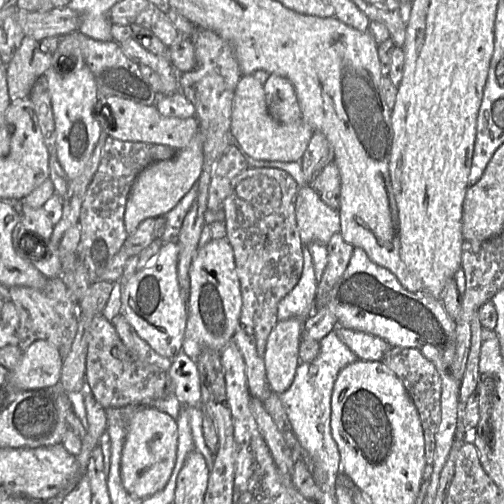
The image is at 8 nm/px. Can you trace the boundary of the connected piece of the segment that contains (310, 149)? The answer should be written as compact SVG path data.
M314 131L301 160L307 184L311 183L333 161L333 158L333 147L325 135L319 131Z

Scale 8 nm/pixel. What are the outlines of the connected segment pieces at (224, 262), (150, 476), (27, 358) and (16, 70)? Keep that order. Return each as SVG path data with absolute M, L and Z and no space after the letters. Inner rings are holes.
M226 237L211 239L206 245L199 248L191 263L189 277L188 320L182 350L196 361L201 351L205 348L221 352L233 340L239 324L242 310L242 294L236 271L234 251L229 240Z
M152 406L136 408L128 419L121 457L121 479L125 490L137 498L147 498L163 490L175 466L177 446L176 419Z
M36 340L23 351L20 363L8 372L8 380L19 390L59 385L63 361L56 346L46 340Z
M24 36L6 67L6 82L11 102L29 97L36 80L52 66L52 54L40 50L40 41Z

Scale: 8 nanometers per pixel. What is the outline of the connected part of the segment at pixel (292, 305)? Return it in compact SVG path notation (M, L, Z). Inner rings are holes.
M302 244L303 271L296 286L279 302L277 309L278 321L290 318L307 318L315 310L318 283L312 255L308 245Z

